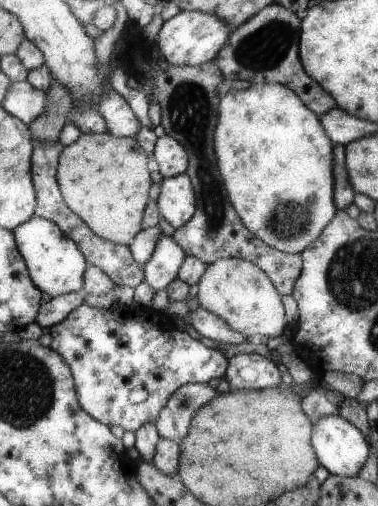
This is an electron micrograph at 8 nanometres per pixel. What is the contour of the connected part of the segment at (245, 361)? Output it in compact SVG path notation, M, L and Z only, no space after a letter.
M239 354L230 359L225 379L233 388L269 389L282 385L277 364L261 354Z

